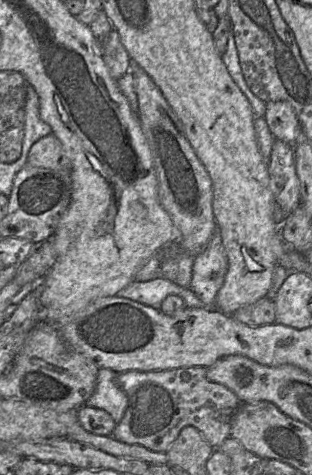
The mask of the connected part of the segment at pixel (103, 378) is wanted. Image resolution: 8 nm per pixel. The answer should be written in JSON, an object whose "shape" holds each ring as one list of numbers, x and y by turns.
{"shape":[[100,368,95,389,84,405,105,410,116,423,121,421,128,404,127,395,117,381,118,374,120,373]]}

